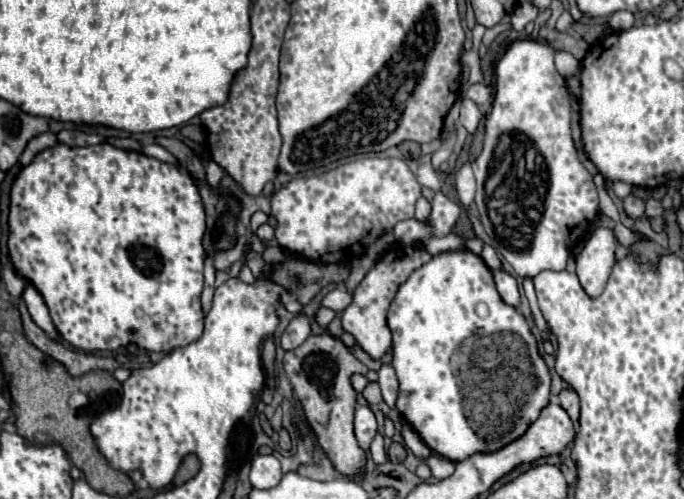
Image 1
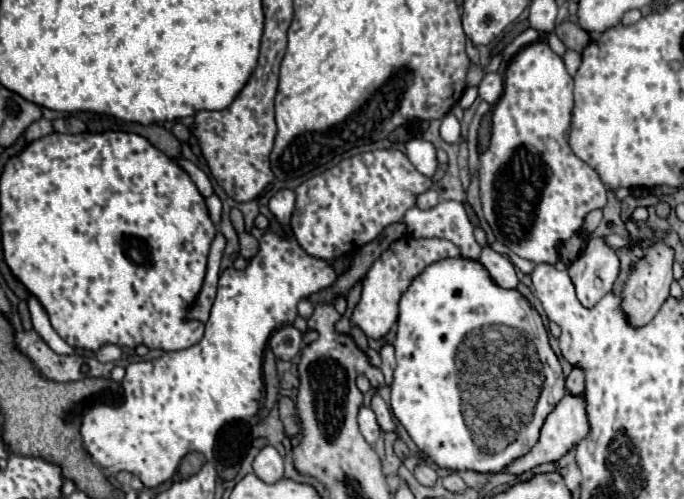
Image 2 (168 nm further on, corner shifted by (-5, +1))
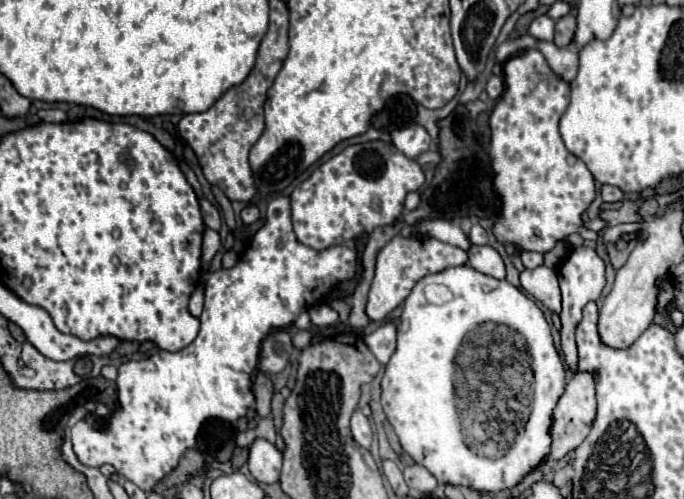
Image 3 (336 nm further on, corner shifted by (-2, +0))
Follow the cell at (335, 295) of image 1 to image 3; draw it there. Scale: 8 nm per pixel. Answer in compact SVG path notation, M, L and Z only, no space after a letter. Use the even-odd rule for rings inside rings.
M328 305L310 307L308 313L310 313L310 319L312 319L314 325L328 327L328 325L336 325L336 323L338 323L338 313L336 313L332 307L328 307Z

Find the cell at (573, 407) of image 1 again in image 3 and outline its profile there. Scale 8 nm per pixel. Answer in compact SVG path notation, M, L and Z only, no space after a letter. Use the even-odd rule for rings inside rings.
M576 247L570 251L568 259L564 261L564 265L558 271L560 277L560 289L562 289L562 353L564 359L570 367L572 373L578 371L578 351L576 351L576 341L574 341L574 329L578 325L578 321L582 319L582 309L590 299L598 299L604 285L606 285L606 263L602 261L602 257L592 249L592 247Z

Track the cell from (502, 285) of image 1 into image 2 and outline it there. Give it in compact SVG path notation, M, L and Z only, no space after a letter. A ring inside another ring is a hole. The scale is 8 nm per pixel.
M489 246L483 248L479 264L485 266L485 270L491 274L491 278L501 286L501 288L515 288L519 278L515 272L515 266L509 262L507 256L497 254L495 250L491 250Z

